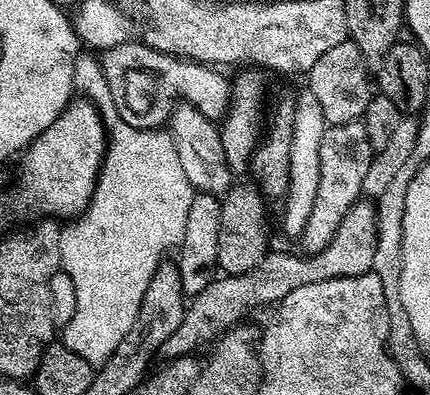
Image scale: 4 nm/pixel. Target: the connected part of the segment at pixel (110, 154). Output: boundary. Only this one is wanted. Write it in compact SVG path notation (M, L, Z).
M80 54L75 63L75 88L78 89L86 99L90 100L99 110L99 115L105 121L106 131L109 133L107 141L107 151L103 153L103 165L99 167L99 179L95 181L95 193L91 196L91 202L86 210L80 212L78 217L70 221L71 224L62 229L61 239L59 242L59 258L61 261L62 271L67 271L67 276L71 279L71 288L75 291L75 309L71 312L71 321L67 325L62 325L61 342L69 350L73 350L73 354L77 354L81 358L85 358L85 362L89 362L93 366L103 365L107 359L117 350L121 340L130 333L131 327L134 324L134 319L138 316L138 308L141 306L142 298L145 296L146 287L149 286L150 280L153 278L154 272L159 265L164 263L167 251L170 250L171 244L178 246L183 242L185 234L185 226L189 218L189 206L193 206L193 198L197 192L192 188L188 178L185 176L185 171L181 168L180 159L177 158L176 147L173 144L171 133L167 130L156 130L154 128L134 128L129 126L129 122L125 122L119 117L119 112L115 109L113 98L109 94L109 86L105 82L105 74L103 73L102 63L98 59L95 60L87 54Z

